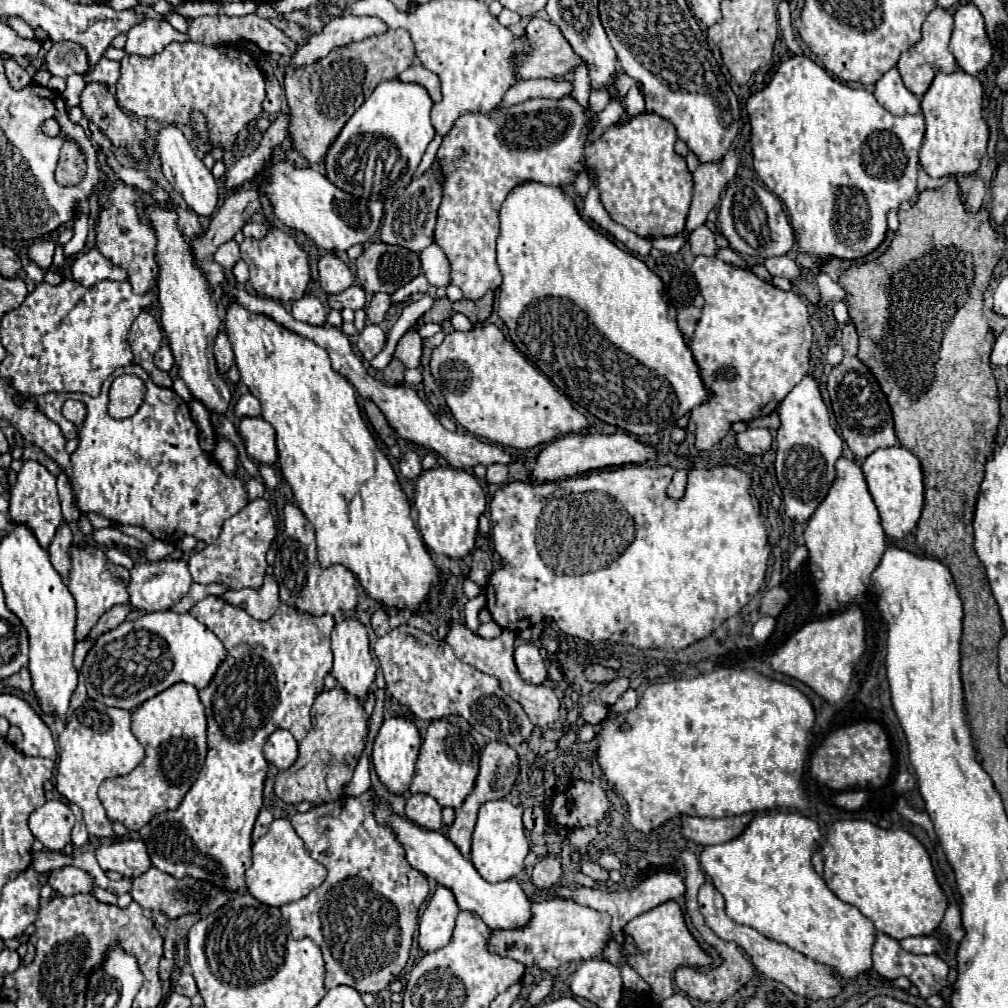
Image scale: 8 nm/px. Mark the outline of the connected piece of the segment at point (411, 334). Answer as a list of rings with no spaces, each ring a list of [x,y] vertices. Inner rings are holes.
[[[418,320],[412,324],[412,328],[408,332],[402,334],[402,338],[396,344],[394,350],[394,358],[398,358],[406,368],[416,368],[420,364],[420,356],[422,356],[422,338],[416,332]]]

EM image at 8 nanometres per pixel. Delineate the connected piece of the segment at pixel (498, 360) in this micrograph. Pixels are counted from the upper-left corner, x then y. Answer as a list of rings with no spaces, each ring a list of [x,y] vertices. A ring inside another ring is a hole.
[[[490,322],[468,332],[454,330],[432,350],[430,372],[440,386],[454,420],[470,434],[516,450],[534,448],[586,428],[586,418],[536,370],[504,332]]]

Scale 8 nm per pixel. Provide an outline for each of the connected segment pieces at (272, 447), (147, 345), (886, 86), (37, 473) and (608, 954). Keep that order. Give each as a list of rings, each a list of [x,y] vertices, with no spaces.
[[[242,418],[238,426],[240,438],[244,440],[246,452],[250,458],[254,458],[258,464],[276,464],[278,462],[278,450],[276,450],[276,432],[270,422],[264,418]]]
[[[140,312],[130,328],[128,342],[134,352],[134,364],[142,366],[158,386],[166,386],[166,374],[154,366],[152,356],[162,346],[162,340],[164,336],[158,322],[148,312]]]
[[[890,68],[874,86],[874,96],[876,100],[892,114],[918,114],[920,112],[920,98],[912,94],[900,74],[898,68]]]
[[[26,460],[22,464],[22,470],[16,474],[16,480],[10,488],[10,518],[14,524],[22,522],[32,528],[42,548],[48,548],[54,540],[54,534],[58,526],[62,524],[62,512],[60,512],[60,500],[56,492],[56,476],[52,476],[46,466],[42,466],[36,460]]]
[[[614,940],[608,942],[608,946],[604,950],[604,958],[608,958],[614,964],[622,964],[624,962],[624,956],[622,956],[622,952],[620,952],[620,948],[618,948],[618,944]]]

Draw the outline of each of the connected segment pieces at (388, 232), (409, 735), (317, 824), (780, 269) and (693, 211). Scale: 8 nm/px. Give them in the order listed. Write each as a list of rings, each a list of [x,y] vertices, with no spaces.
[[[434,162],[418,180],[410,182],[406,190],[398,194],[398,198],[388,206],[382,228],[380,228],[380,238],[384,244],[396,244],[412,252],[422,252],[426,246],[434,242],[432,236],[436,226],[436,212],[442,202],[442,186],[444,186],[444,172],[440,168],[442,166]]]
[[[388,718],[384,720],[376,740],[374,740],[374,748],[372,748],[372,764],[374,770],[380,778],[380,782],[394,794],[402,794],[408,790],[414,770],[416,770],[416,760],[418,760],[418,752],[420,752],[420,734],[418,728],[404,718]]]
[[[366,790],[360,796],[342,796],[334,802],[322,802],[312,806],[308,812],[296,812],[292,826],[304,840],[314,860],[326,866],[326,880],[314,888],[308,896],[284,904],[282,916],[288,920],[294,938],[312,938],[326,962],[326,988],[346,984],[358,992],[376,994],[390,986],[392,980],[402,972],[408,962],[414,930],[418,926],[418,910],[428,896],[428,880],[422,872],[414,870],[404,854],[404,846],[398,842],[394,830],[382,826],[374,818],[374,806],[378,798],[374,790]]]
[[[774,256],[768,258],[764,262],[764,266],[768,268],[768,272],[772,276],[782,276],[786,280],[798,280],[800,278],[800,266],[796,264],[796,260],[788,258],[788,256]]]
[[[730,150],[720,162],[704,162],[694,172],[694,200],[690,204],[686,230],[696,230],[706,222],[706,214],[720,200],[720,192],[724,186],[736,176],[738,158]]]

